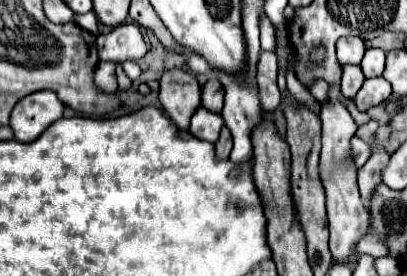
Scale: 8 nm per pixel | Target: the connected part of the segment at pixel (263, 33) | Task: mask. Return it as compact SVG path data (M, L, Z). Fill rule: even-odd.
M263 18L259 27L261 50L275 50L275 32L273 32L273 24L271 24L267 18Z

